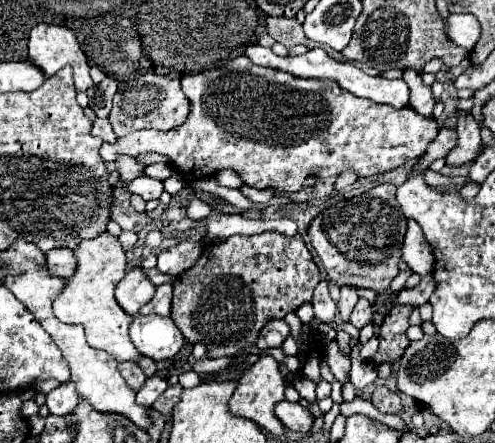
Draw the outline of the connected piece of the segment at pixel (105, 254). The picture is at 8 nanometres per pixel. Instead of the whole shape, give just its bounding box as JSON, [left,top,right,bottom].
[54,231,142,363]

